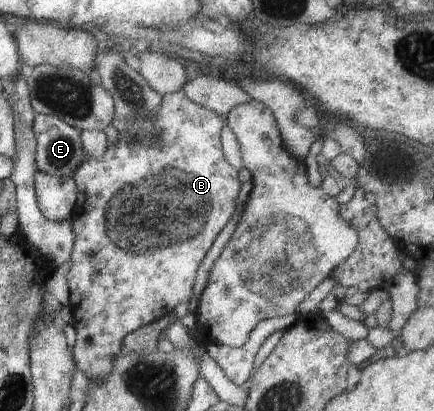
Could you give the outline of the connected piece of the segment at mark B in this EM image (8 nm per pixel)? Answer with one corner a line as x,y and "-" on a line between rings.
183,90
168,93
162,97
162,102
153,114
153,126
157,129
157,143
144,145
138,139
127,139
122,133
116,143
108,143
100,158
84,155
82,162
72,174
77,186
75,210
70,224
74,233
73,249
70,259
70,270
66,274
69,286
69,306
72,309
73,327
77,332
77,339
72,350
75,365
84,372
90,383
103,381
113,369
113,360
122,352
122,341
127,334
134,332
141,326
153,323
163,316
170,314
178,304
189,302
193,293
195,276
206,253
210,250
216,235
226,226
235,209
235,200
240,190
239,172
226,161
222,153
220,134
225,120
214,111
191,101

